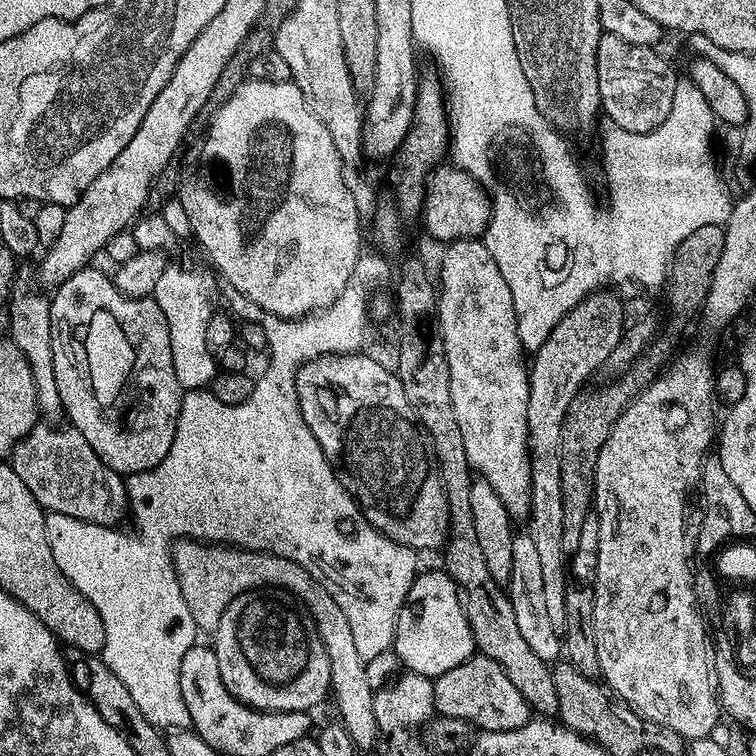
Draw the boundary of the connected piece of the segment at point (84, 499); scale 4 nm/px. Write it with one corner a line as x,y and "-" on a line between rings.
38,422
10,453
12,469
26,482
30,494
34,494
45,513
66,514
91,524
119,525
119,520
130,512
125,477
98,458
77,428
44,423

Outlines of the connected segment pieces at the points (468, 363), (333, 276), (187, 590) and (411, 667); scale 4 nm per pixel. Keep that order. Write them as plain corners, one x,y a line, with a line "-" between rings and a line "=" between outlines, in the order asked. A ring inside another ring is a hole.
483,239
453,240
447,245
444,257
440,260
440,280
438,276
438,335
444,343
446,362
450,366
450,398
454,402
454,418
462,430
462,446
466,446
468,465
479,479
486,481
502,500
509,516
527,517
532,506
532,459
528,456
528,407
530,406
530,364
522,342
518,338
518,322
514,314
514,298
510,298
510,286
506,286
506,278
502,278
502,270
498,270
498,262
484,245
=
245,79
230,100
214,114
212,124
209,125
202,139
208,144
208,156
212,156
212,160
224,160
224,168
228,168
228,180
232,180
232,192
236,192
236,200
220,200
216,192
208,192
208,180
204,180
204,184
196,180
196,184
188,184
188,188
178,188
178,197
186,208
186,215
192,226
191,235
204,247
205,254
212,259
213,266
211,267
217,273
220,271
224,275
224,284
227,287
236,289
246,298
256,302
262,309
270,314
278,314
284,320
303,318
329,308
338,298
338,294
346,290
350,282
350,274
354,274
356,263
360,261
362,255
360,212
356,209
357,193
348,189
344,163
342,158
338,158
334,138
330,138
326,126
322,126
322,122
318,122
310,106
306,106
306,98
302,98
302,90
298,90
298,86
291,80
270,82
269,80
=
181,538
172,546
172,565
182,590
182,598
190,610
190,618
201,633
215,633
220,616
234,598
251,593
253,590
283,590
287,595
296,597
306,609
312,626
318,630
318,638
326,646
326,658
330,658
332,686
331,699
336,699
336,708
340,711
339,723
350,734
357,749
364,750
376,740
378,729
374,718
372,697
374,690
368,681
366,662
354,643
354,634
342,606
330,598
326,586
322,586
298,562
282,558
269,552
249,552
247,548
225,546
215,542
201,542
191,538
=
421,571
417,575
398,614
394,651
407,671
429,678
446,674
446,670
454,670
454,666
474,655
476,643
472,627
464,613
460,592
447,572

